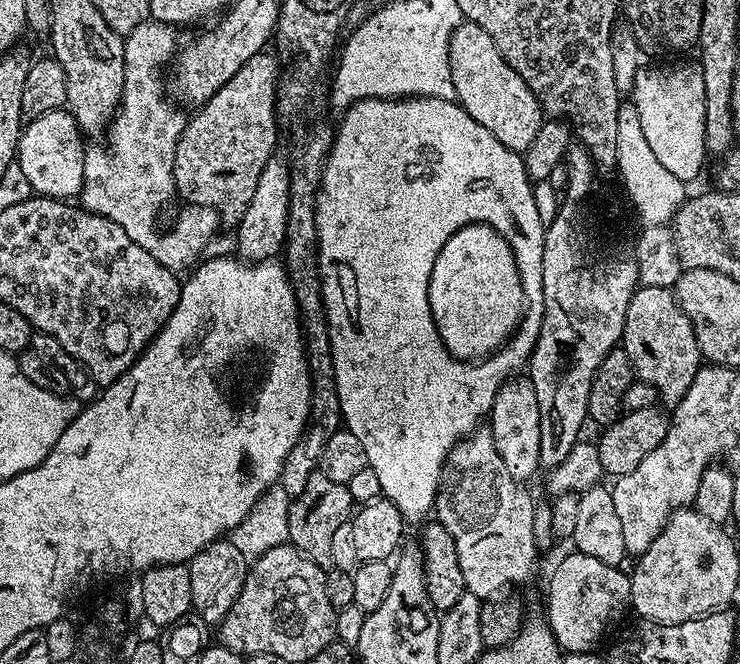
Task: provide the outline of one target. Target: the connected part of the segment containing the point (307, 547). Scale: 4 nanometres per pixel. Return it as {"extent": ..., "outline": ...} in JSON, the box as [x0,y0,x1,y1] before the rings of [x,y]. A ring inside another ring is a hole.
{"extent":[288,470,354,572],"outline":[[[319,470],[310,476],[306,488],[295,497],[288,506],[289,543],[295,545],[300,552],[311,557],[312,561],[325,572],[333,569],[331,539],[339,526],[346,524],[353,513],[354,505],[347,485],[333,482]]]}

